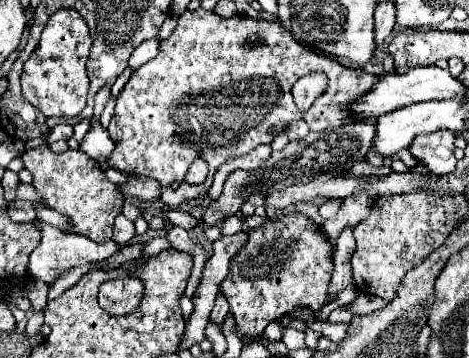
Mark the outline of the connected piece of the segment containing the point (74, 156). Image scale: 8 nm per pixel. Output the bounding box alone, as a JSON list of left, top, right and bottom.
[23,144,123,242]

